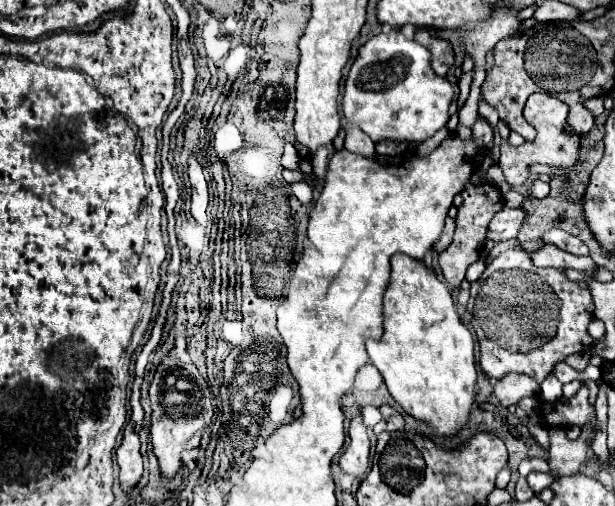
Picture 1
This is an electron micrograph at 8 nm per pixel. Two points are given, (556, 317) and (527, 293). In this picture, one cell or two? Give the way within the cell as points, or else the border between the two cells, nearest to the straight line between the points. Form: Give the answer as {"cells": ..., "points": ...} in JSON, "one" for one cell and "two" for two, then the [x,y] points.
{"cells":"one","points":[[541,305]]}

